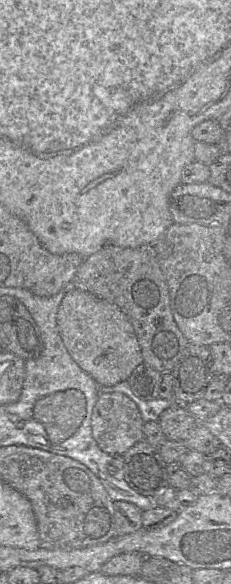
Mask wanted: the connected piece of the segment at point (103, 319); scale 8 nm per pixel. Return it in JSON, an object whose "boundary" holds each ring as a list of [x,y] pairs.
{"boundary":[[[70,286],[57,313],[58,329],[70,356],[79,367],[103,386],[115,386],[128,380],[134,369],[143,363],[141,348],[133,326],[118,306],[95,295]]]}

